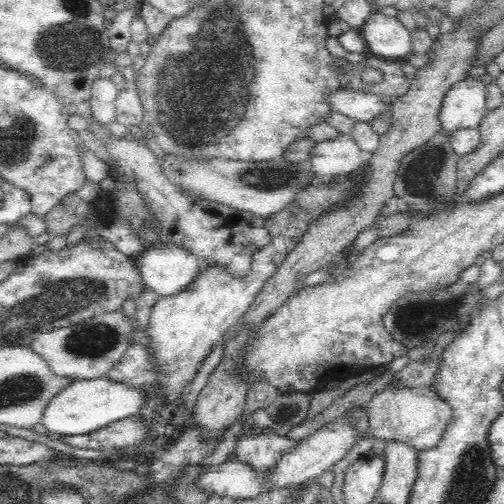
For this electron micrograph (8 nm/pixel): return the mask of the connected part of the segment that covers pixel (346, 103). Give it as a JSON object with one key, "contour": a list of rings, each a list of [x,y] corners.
{"contour":[[[336,89],[327,98],[331,110],[340,112],[354,121],[370,122],[374,117],[381,115],[385,108],[390,109],[390,103],[386,104],[370,92],[354,89]]]}

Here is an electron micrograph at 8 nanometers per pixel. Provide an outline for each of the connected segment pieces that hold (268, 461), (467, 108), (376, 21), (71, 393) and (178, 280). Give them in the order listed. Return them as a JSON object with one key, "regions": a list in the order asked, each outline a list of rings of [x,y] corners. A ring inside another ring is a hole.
{"regions":[[[[276,431],[238,436],[234,452],[242,463],[254,467],[257,474],[272,472],[277,463],[288,454],[298,441],[279,435]]],[[[478,77],[459,80],[450,87],[443,98],[438,119],[442,130],[449,134],[461,128],[479,128],[486,111],[486,83]]],[[[373,12],[359,29],[367,46],[367,55],[404,61],[412,46],[410,30],[397,19]]],[[[104,375],[103,377],[73,380],[49,400],[40,423],[47,432],[56,432],[62,436],[88,434],[116,420],[138,415],[146,404],[146,390],[118,383]]],[[[154,244],[141,254],[138,268],[145,286],[170,296],[184,290],[201,271],[200,260],[174,244]]]]}

